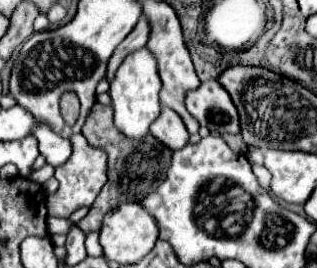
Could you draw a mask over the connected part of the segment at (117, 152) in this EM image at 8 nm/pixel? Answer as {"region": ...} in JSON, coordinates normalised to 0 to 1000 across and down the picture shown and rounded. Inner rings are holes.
{"region":[[[319,384],[293,392],[287,429],[274,437],[268,474],[262,474],[262,504],[287,549],[331,563],[344,586],[344,601],[338,601],[338,660],[344,668],[325,690],[312,735],[300,743],[300,765],[287,765],[274,810],[243,832],[243,847],[262,854],[262,869],[274,877],[287,862],[319,854],[319,825],[325,825],[331,795],[375,772],[388,750],[445,757],[464,720],[476,720],[502,683],[514,683],[514,660],[527,660],[527,631],[539,616],[546,571],[539,571],[539,556],[508,541],[508,526],[489,526],[489,511],[476,511],[476,496],[464,511],[451,511],[445,526],[413,526],[407,511],[388,511],[388,496],[375,496],[356,466],[350,392],[319,392]]]}

